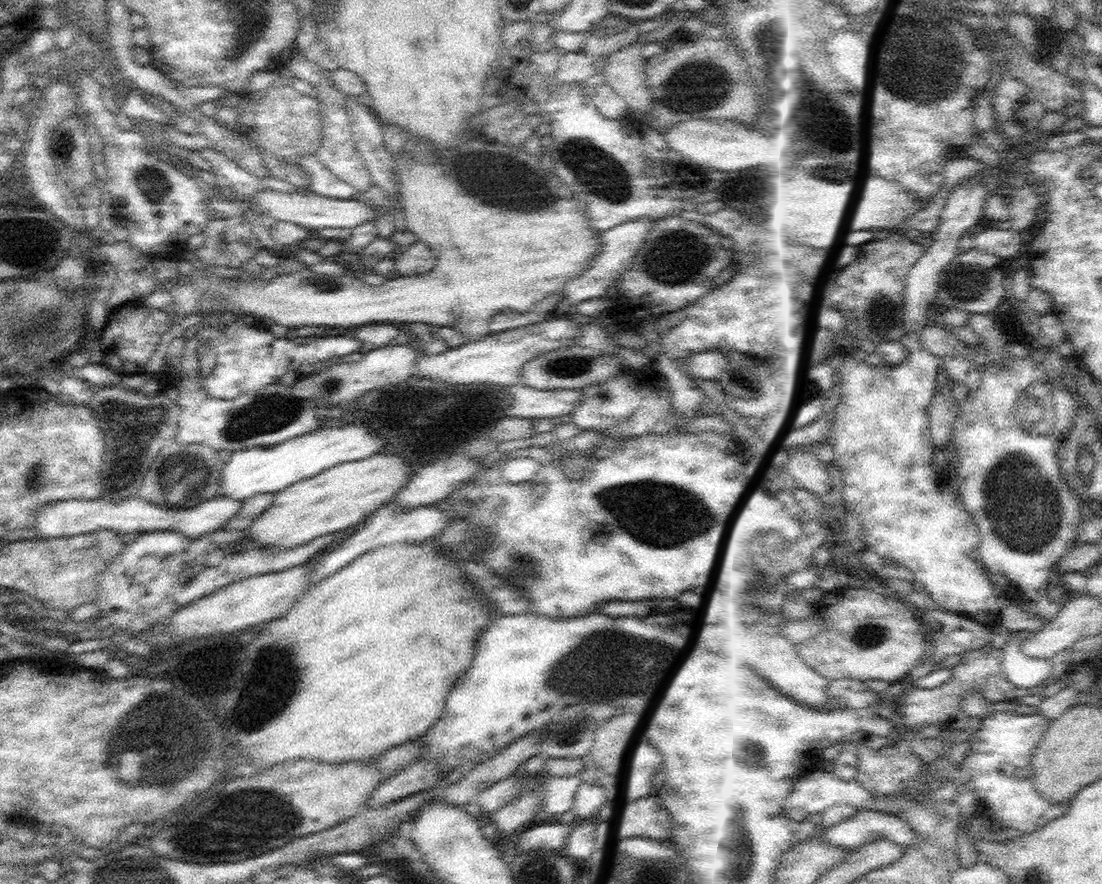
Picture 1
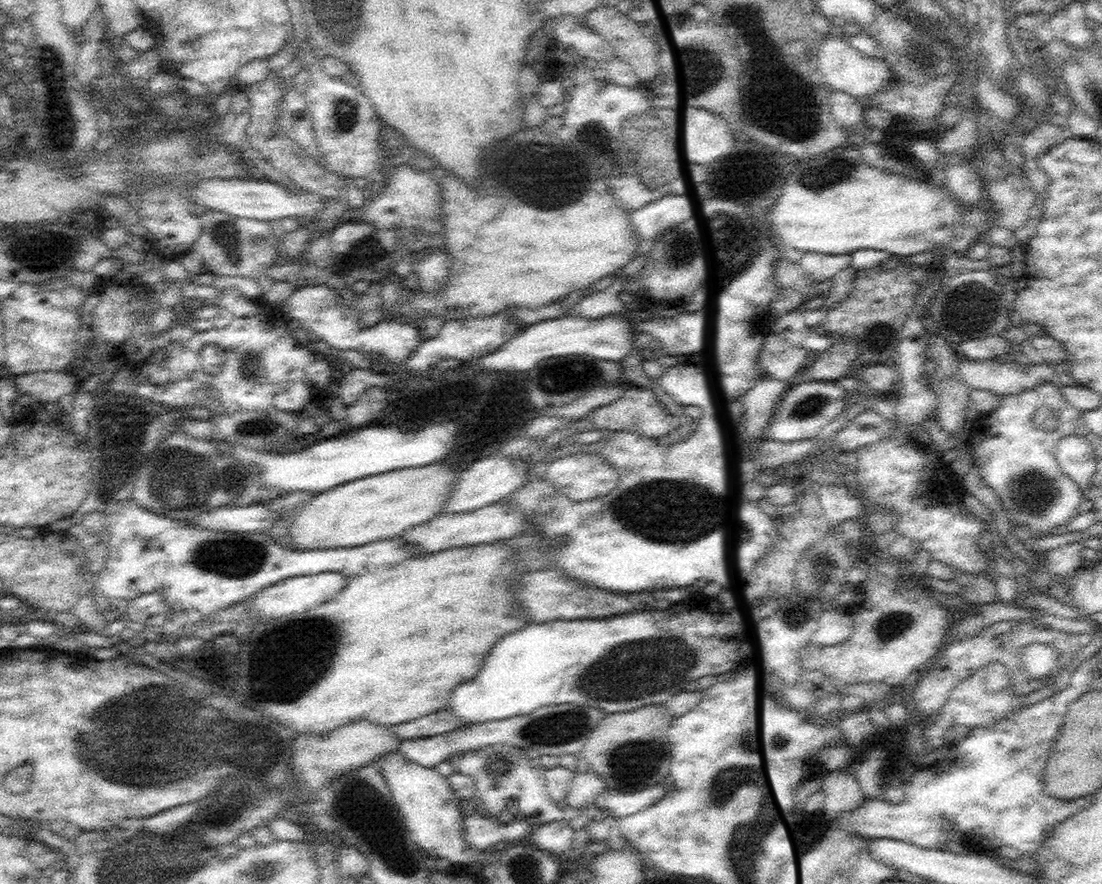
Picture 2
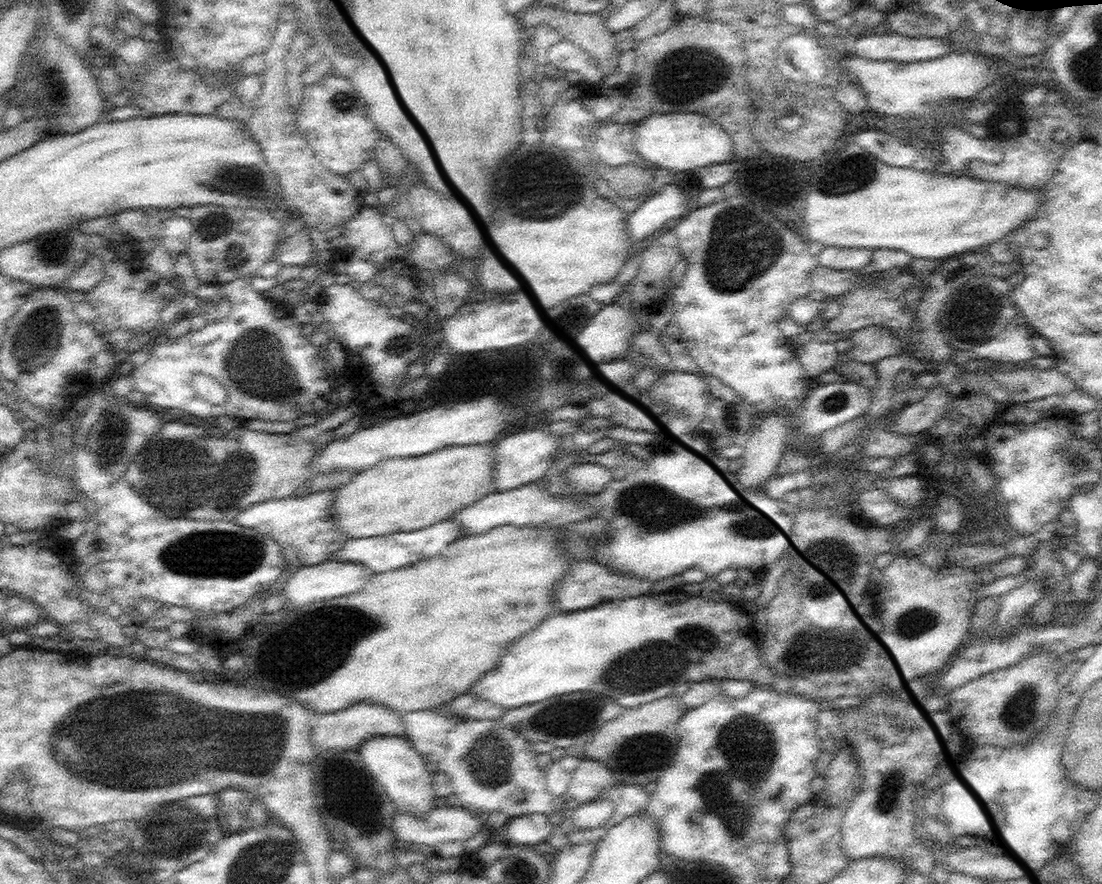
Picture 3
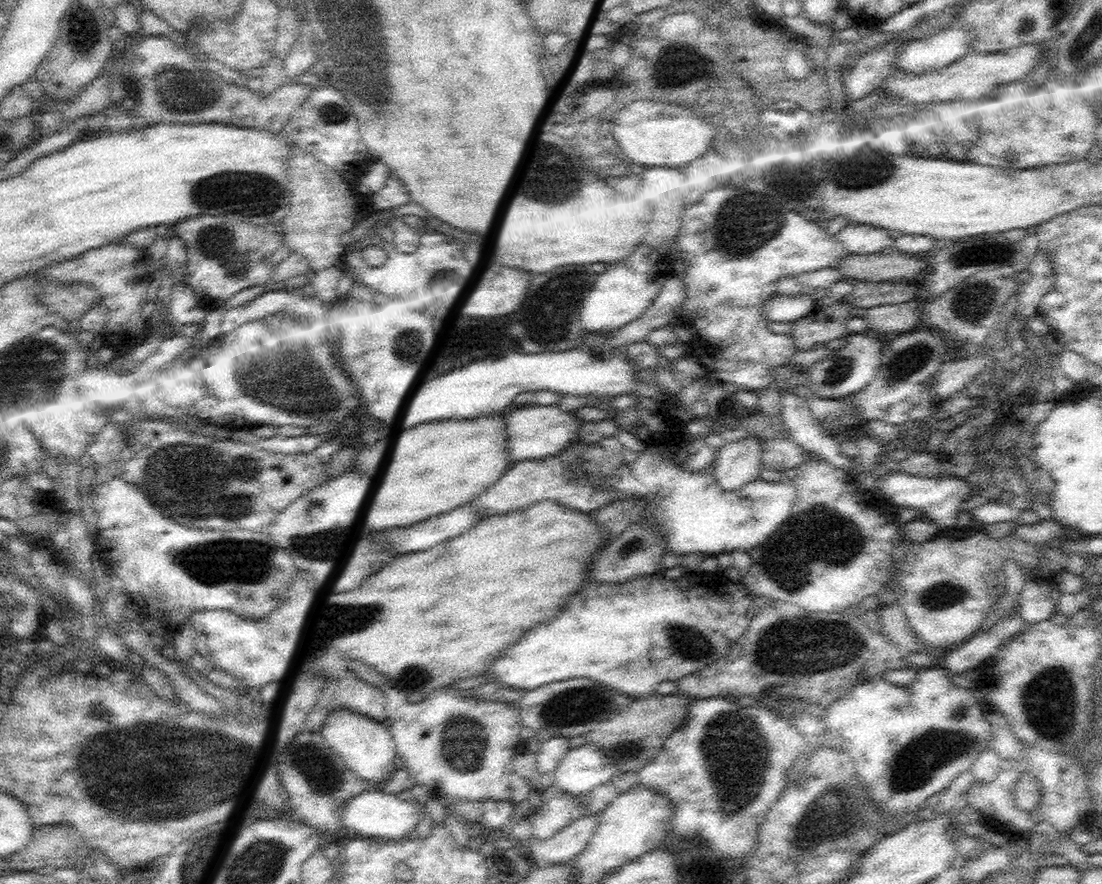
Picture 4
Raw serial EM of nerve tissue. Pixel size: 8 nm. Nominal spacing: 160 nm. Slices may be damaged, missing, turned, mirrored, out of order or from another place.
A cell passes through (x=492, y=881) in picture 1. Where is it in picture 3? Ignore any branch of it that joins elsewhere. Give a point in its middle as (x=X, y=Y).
(x=407, y=778)

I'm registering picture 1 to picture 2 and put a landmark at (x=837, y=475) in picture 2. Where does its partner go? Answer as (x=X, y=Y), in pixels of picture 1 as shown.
(x=836, y=465)

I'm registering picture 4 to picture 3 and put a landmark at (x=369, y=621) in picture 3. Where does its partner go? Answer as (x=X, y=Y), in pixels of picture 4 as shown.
(x=349, y=617)

